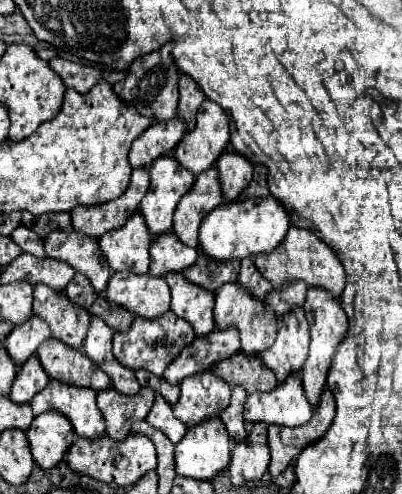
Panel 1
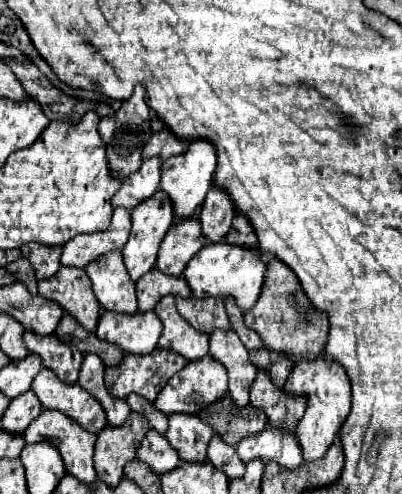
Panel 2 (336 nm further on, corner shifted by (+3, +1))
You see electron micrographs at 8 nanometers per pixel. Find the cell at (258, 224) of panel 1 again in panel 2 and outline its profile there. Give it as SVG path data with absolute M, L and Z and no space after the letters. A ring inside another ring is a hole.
M219 241L219 243L207 243L193 259L191 263L185 267L183 275L193 291L193 295L197 297L203 297L203 293L207 295L231 295L237 299L237 305L241 307L241 311L247 311L249 307L253 307L253 303L257 301L257 297L261 295L261 287L263 287L263 281L265 281L265 263L261 259L261 251L259 247L245 247L245 245L231 245L231 243L225 243L225 241Z

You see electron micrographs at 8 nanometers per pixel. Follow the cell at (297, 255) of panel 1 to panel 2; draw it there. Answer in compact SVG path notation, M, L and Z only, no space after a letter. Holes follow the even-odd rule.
M263 255L267 263L267 275L263 283L261 297L245 313L245 325L257 331L263 339L263 345L275 351L283 351L299 359L315 359L325 349L325 339L329 333L329 317L325 311L313 307L307 295L301 291L301 283L293 269L281 263L275 255Z

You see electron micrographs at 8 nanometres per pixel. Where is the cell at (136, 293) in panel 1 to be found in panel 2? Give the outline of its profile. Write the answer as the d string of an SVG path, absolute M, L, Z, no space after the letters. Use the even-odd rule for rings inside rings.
M103 311L97 325L99 339L119 345L125 353L145 355L157 347L159 335L163 327L155 315L155 311L147 313L117 313L117 311Z

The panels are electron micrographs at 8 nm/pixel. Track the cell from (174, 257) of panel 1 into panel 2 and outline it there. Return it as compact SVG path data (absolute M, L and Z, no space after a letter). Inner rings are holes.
M151 269L143 279L137 281L137 301L139 311L151 311L163 295L181 295L189 297L191 289L189 283L179 275L165 275L159 269Z

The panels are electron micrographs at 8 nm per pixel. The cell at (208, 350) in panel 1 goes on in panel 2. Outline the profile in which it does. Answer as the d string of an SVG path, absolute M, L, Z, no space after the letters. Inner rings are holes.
M205 355L203 359L189 361L177 375L173 375L173 379L169 379L169 383L157 395L153 405L159 411L165 411L167 415L169 413L197 415L205 405L213 403L215 399L221 399L225 393L227 393L227 371L225 371L225 367L217 359L213 359L211 355Z

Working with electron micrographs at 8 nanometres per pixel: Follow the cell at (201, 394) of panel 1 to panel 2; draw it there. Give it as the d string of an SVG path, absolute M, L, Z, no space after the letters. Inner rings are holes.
M169 415L167 439L177 449L181 461L205 461L207 445L213 437L213 427L197 415Z

